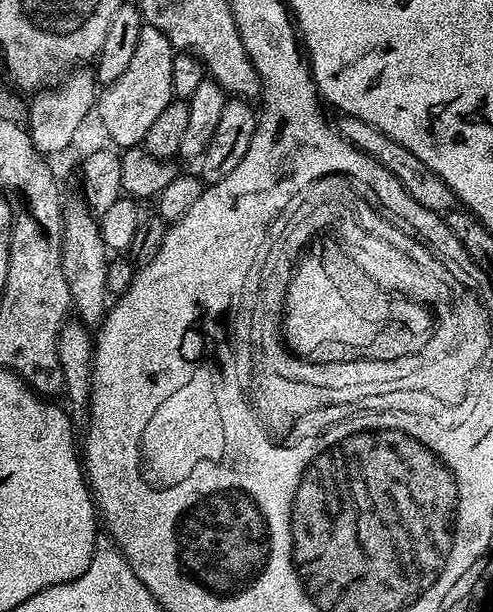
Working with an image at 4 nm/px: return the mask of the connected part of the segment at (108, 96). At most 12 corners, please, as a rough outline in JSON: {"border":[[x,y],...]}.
{"border":[[142,24],[95,112],[118,150],[140,146],[174,100],[167,35]]}

